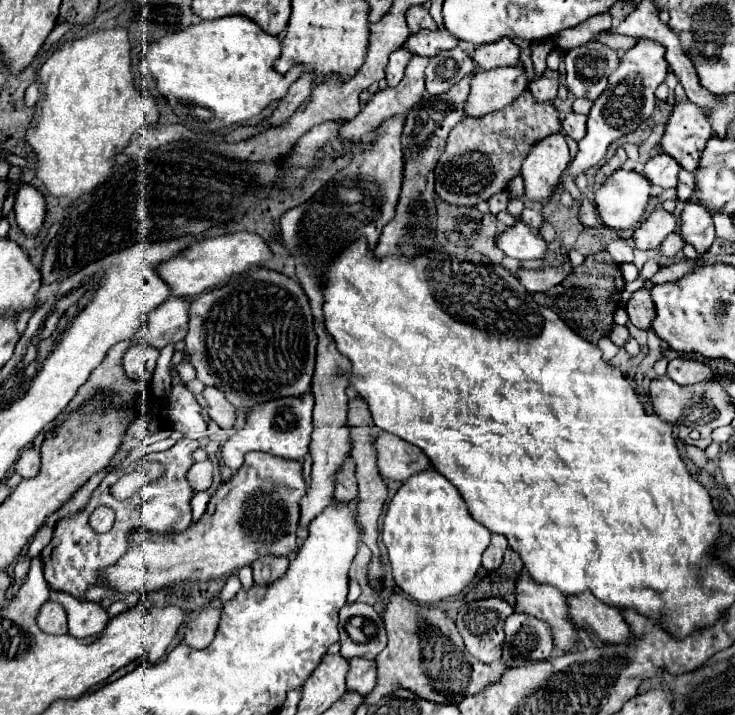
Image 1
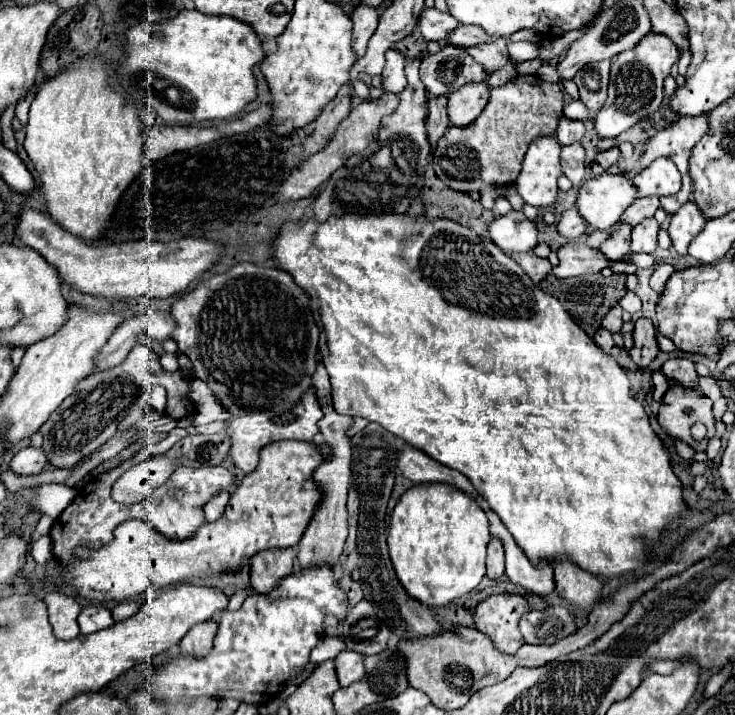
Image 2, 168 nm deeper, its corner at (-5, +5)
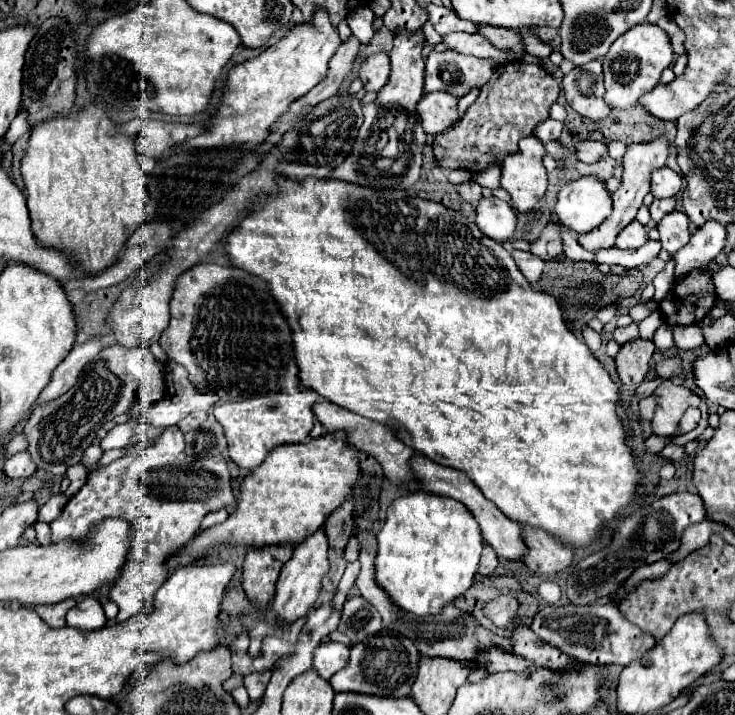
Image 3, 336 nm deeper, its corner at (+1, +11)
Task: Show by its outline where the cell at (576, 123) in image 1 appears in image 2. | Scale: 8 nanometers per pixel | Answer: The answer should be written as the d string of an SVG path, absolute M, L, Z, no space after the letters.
M561 119L559 127L555 131L555 137L561 145L571 145L575 141L581 141L581 137L585 135L585 125L581 121L571 121L571 119Z

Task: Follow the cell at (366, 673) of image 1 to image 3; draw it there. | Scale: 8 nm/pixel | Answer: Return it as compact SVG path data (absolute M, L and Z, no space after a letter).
M335 641L321 643L313 653L313 667L323 679L331 679L339 669L347 667L349 647Z

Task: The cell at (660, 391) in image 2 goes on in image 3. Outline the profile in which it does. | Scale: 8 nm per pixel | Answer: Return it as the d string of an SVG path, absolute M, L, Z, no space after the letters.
M649 395L649 397L641 399L639 401L639 419L651 419L655 405L657 405L657 397L655 395Z

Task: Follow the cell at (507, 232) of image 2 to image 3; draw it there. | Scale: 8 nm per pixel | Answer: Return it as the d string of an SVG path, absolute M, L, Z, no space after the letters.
M497 197L481 199L477 205L477 227L481 233L499 243L509 241L517 229L517 213L509 203Z

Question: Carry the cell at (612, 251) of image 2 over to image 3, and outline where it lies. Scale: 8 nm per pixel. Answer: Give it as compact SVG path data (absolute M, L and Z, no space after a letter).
M661 135L661 137L657 137L653 141L647 141L647 143L631 143L627 147L627 153L623 157L623 183L613 193L613 215L609 219L605 219L597 229L593 229L593 231L589 231L585 235L579 235L579 243L587 251L597 251L601 247L613 247L615 245L617 233L621 233L627 227L627 223L631 223L635 219L637 209L643 203L645 193L649 193L649 183L647 183L649 173L653 169L665 165L665 161L669 157L669 149L671 149L671 143L669 143L667 135Z

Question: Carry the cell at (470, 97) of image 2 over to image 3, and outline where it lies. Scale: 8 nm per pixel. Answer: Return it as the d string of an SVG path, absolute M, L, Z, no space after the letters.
M443 91L427 93L417 105L419 117L423 121L423 129L429 135L437 135L443 129L451 127L459 119L457 103L459 99L451 97L451 93L443 93Z

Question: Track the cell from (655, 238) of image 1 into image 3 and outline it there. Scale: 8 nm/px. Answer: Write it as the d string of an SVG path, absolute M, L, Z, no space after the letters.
M631 221L619 235L615 247L619 249L637 249L639 245L647 243L647 231L639 221Z

